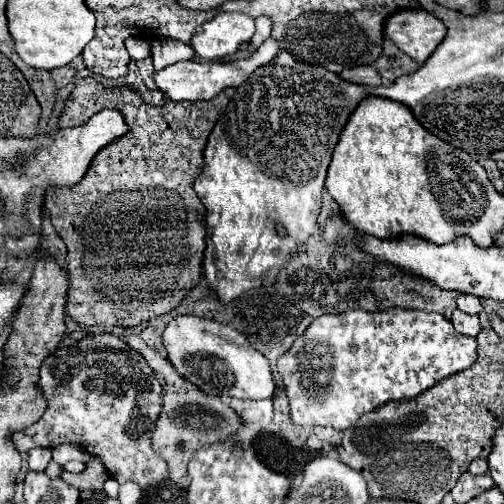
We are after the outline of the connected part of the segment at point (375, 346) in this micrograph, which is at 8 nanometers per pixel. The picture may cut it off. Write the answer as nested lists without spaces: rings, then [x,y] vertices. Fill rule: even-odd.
[[[389,308],[383,312],[347,310],[343,314],[323,314],[313,320],[305,334],[293,342],[291,350],[279,358],[277,370],[285,384],[291,418],[295,424],[345,430],[353,426],[361,414],[367,414],[391,400],[415,398],[443,378],[473,366],[475,360],[475,338],[455,332],[453,324],[441,314],[403,308]]]

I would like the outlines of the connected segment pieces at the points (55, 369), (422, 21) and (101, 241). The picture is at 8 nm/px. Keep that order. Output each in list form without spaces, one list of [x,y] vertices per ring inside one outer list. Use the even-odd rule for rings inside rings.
[[[87,334],[71,346],[57,348],[41,364],[39,390],[47,402],[47,410],[33,426],[13,434],[13,442],[19,452],[29,452],[37,446],[55,448],[71,442],[79,444],[91,456],[97,456],[105,464],[109,476],[119,484],[135,482],[141,488],[147,488],[167,478],[167,462],[151,450],[151,432],[161,410],[161,384],[141,354],[131,350],[121,338],[111,334]]]
[[[401,10],[389,16],[385,36],[409,54],[417,64],[423,64],[445,38],[445,24],[425,10]]]
[[[93,76],[79,80],[59,126],[83,126],[99,110],[115,108],[125,116],[129,134],[105,146],[103,152],[93,158],[79,184],[73,188],[53,188],[47,192],[45,208],[51,214],[53,228],[67,246],[67,274],[71,286],[65,312],[75,322],[83,326],[119,324],[129,328],[171,312],[199,284],[207,226],[205,206],[197,198],[193,182],[205,164],[203,148],[207,138],[233,94],[235,90],[227,88],[207,102],[165,100],[165,106],[147,106],[141,96],[129,88],[105,90]]]

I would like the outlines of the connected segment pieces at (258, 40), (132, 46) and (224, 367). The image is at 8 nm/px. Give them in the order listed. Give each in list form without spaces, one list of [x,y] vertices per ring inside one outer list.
[[[259,16],[255,22],[257,22],[257,32],[255,32],[251,44],[253,44],[255,48],[259,48],[259,46],[265,42],[265,38],[269,38],[271,28],[273,28],[273,22],[271,22],[267,16]]]
[[[129,38],[125,42],[125,46],[127,46],[131,60],[143,60],[151,54],[151,42],[145,38]]]
[[[177,316],[163,334],[163,344],[173,368],[199,386],[205,394],[231,398],[273,398],[275,382],[269,360],[255,350],[249,340],[221,322],[203,320],[197,316]]]

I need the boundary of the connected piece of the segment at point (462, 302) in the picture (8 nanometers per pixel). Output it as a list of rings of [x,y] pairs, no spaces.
[[[459,294],[457,298],[457,308],[465,314],[479,314],[483,310],[481,306],[481,300],[477,296],[471,296],[471,294]]]

